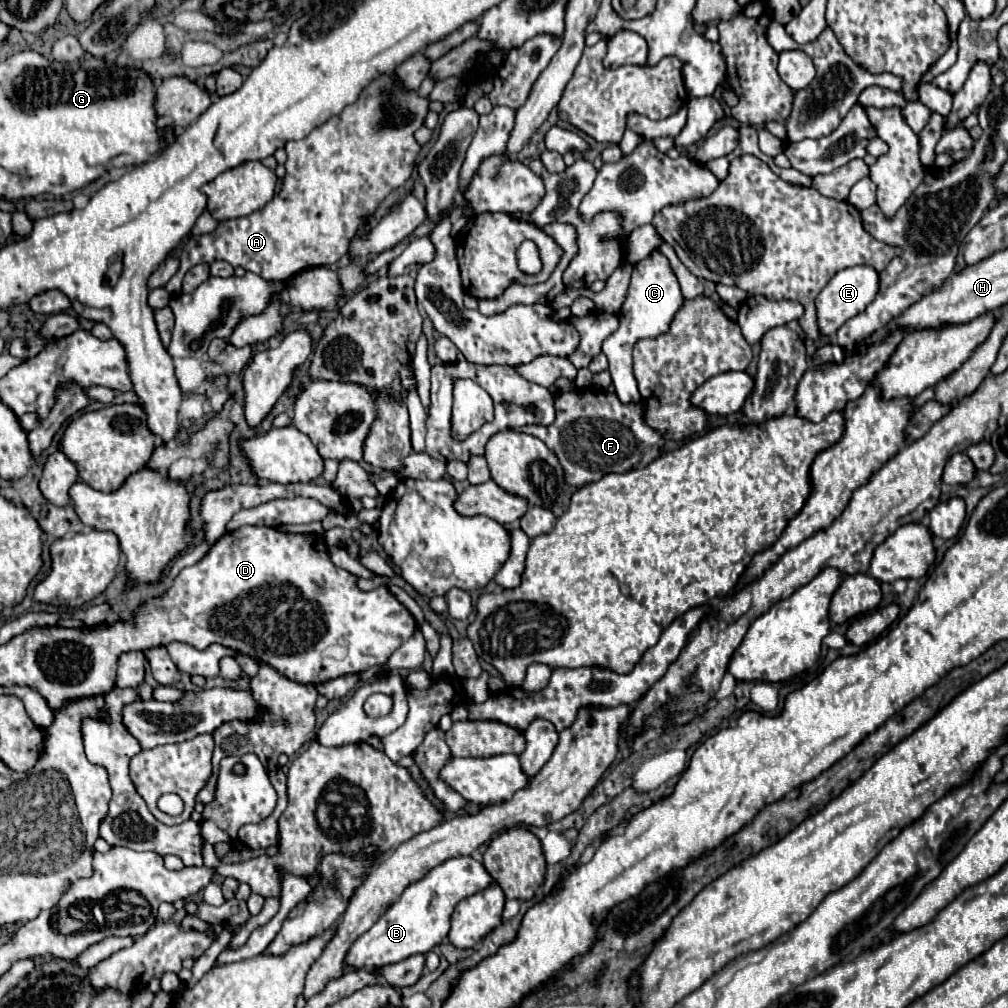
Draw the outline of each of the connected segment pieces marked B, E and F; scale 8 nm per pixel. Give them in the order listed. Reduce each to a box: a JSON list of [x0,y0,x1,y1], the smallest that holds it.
[[346,856,494,968],[816,266,878,336],[522,390,654,486]]

